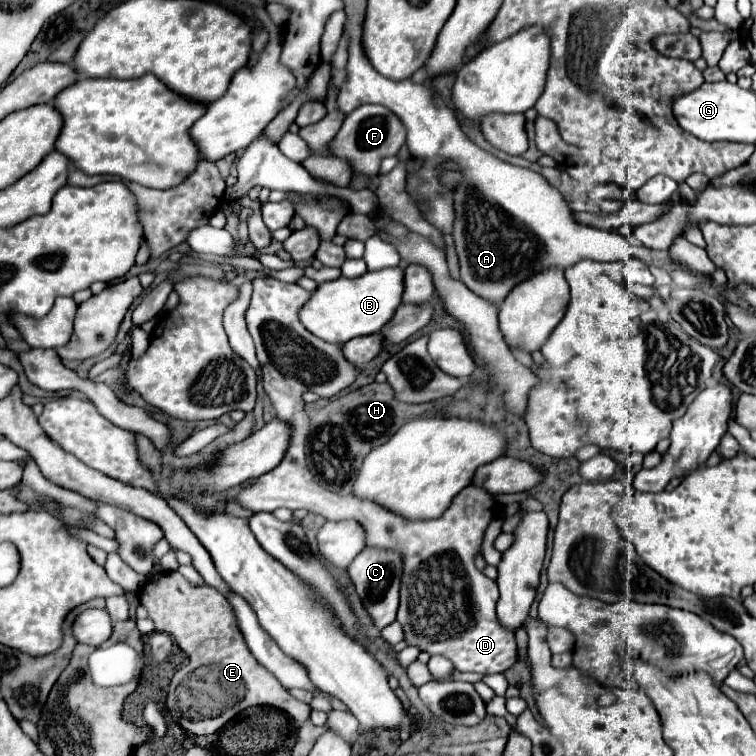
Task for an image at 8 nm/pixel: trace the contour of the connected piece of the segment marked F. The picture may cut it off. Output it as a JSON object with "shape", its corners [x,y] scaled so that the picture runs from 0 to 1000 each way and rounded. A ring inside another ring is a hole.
{"shape":[[[481,138],[458,153],[444,185],[439,188],[442,190],[439,198],[447,209],[458,209],[468,225],[484,233],[495,233],[500,230],[503,212],[526,204],[534,188],[537,188],[537,169],[532,167],[532,161],[524,156],[521,148],[511,146],[511,140]]]}

